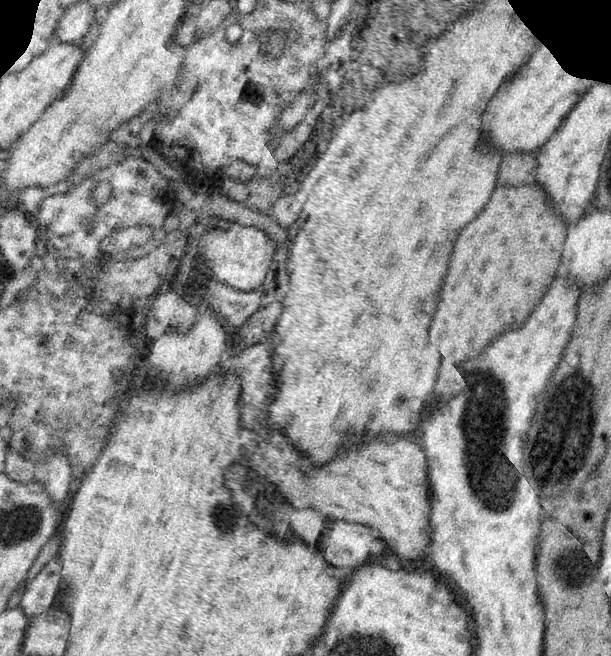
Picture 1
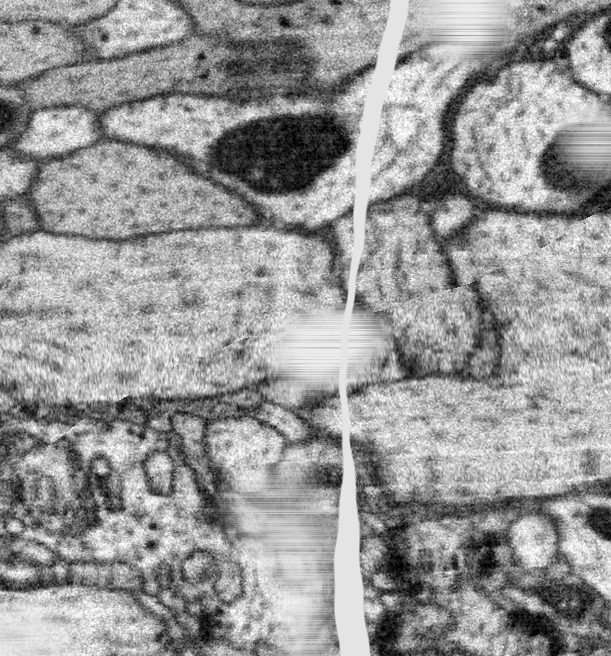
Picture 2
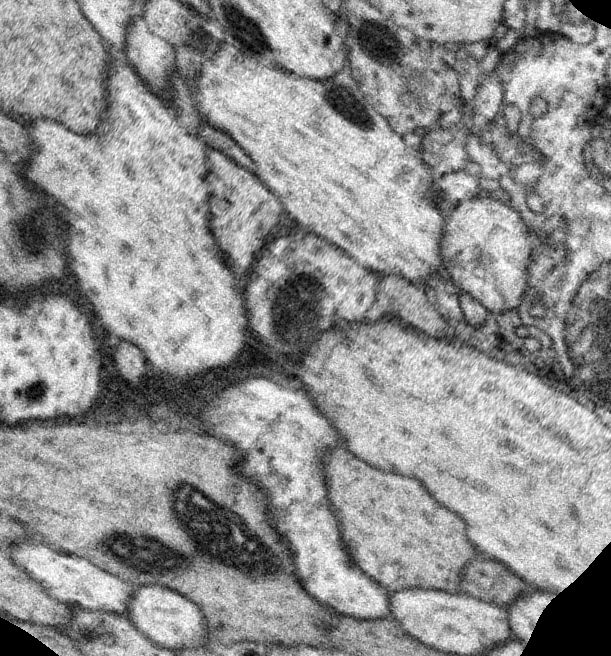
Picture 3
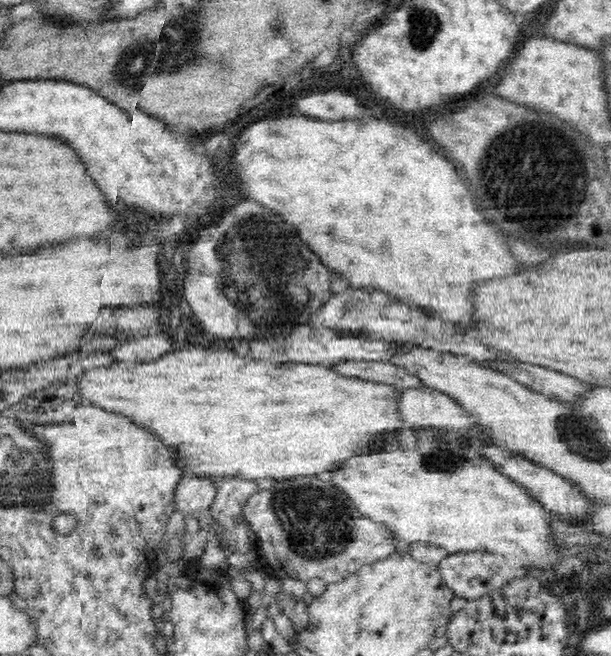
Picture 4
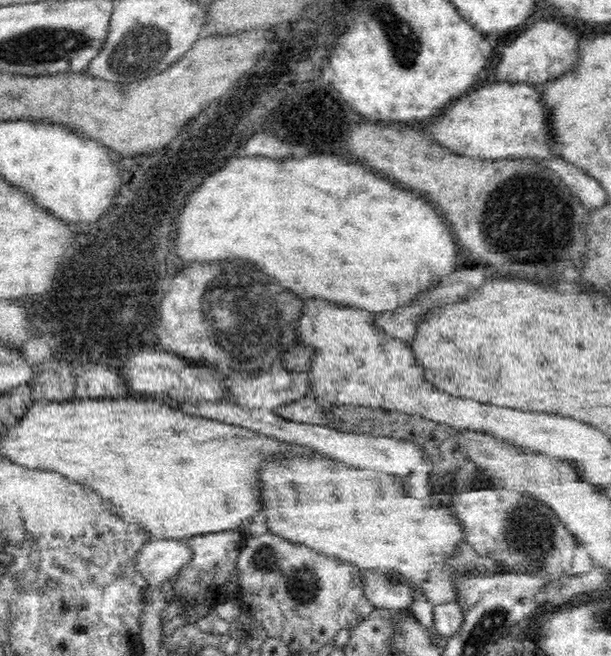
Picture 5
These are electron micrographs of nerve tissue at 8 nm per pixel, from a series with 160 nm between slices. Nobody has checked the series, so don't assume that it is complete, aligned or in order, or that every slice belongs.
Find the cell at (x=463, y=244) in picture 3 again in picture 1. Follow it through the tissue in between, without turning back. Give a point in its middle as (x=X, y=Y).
(x=241, y=256)

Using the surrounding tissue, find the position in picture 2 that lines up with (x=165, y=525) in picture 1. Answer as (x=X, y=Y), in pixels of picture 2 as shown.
(x=567, y=400)

